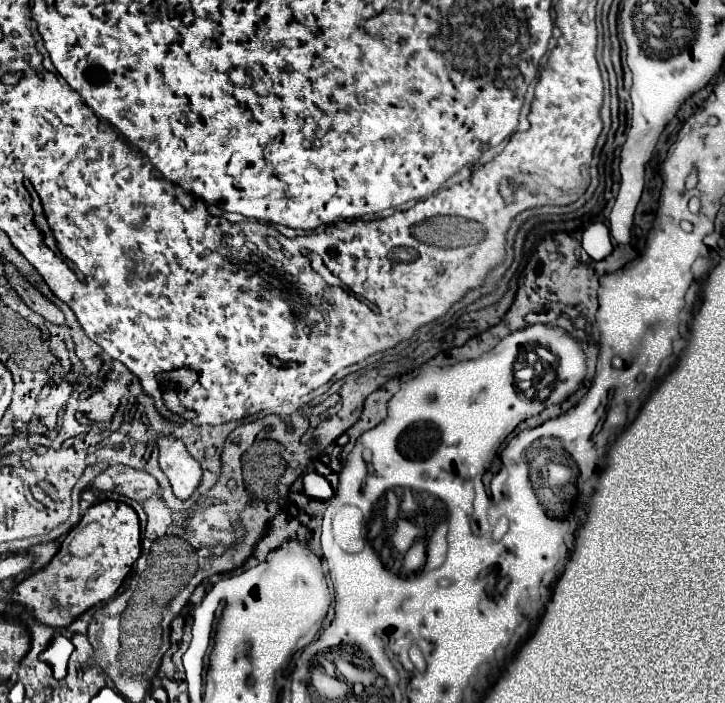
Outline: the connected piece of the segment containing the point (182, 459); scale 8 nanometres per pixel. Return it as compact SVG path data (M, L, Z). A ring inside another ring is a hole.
M161 435L157 439L157 447L161 471L169 477L173 493L179 499L187 499L201 481L199 463L187 453L183 441L173 435Z

